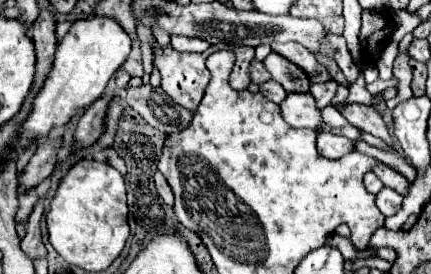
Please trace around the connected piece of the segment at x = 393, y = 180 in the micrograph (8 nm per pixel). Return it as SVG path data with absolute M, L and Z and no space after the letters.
M380 164L378 168L374 168L374 174L378 174L378 178L382 180L384 186L388 186L392 190L398 190L398 194L402 194L402 196L408 194L412 182L408 182L404 176L398 176L398 172L394 168Z

